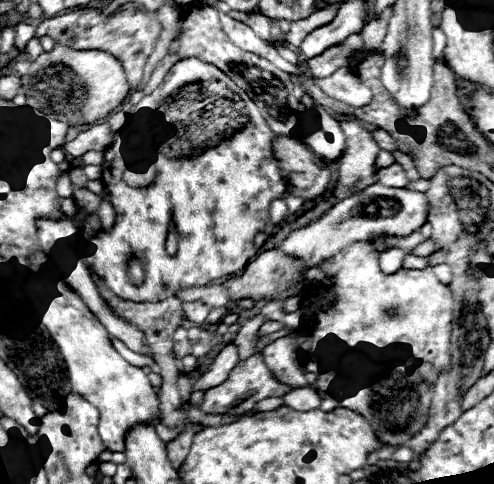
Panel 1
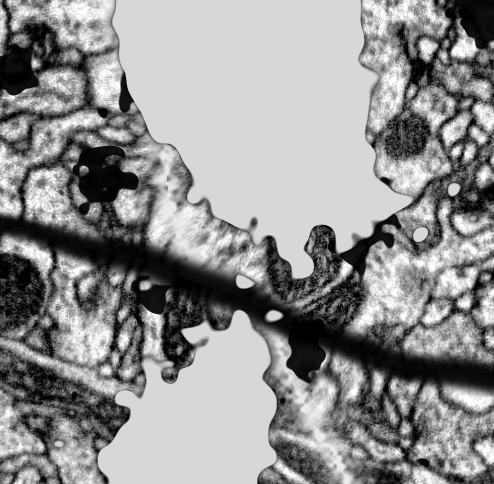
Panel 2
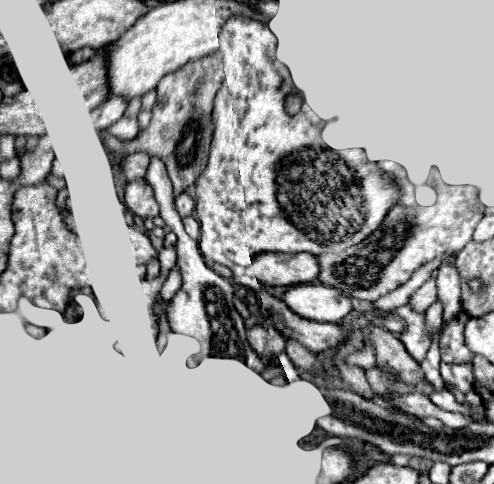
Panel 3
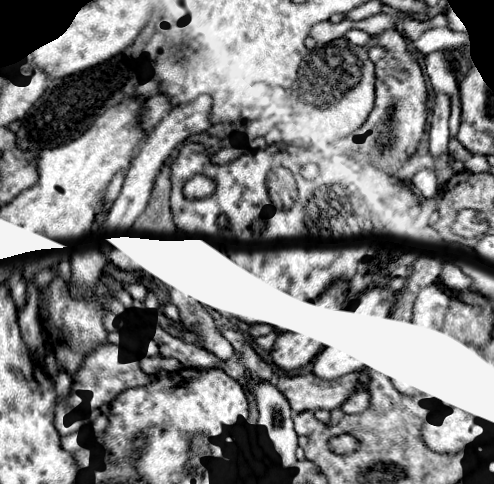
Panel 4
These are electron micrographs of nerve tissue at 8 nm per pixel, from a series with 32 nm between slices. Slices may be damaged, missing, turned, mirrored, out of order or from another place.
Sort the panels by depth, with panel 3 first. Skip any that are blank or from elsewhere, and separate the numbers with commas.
3, 2, 1, 4

